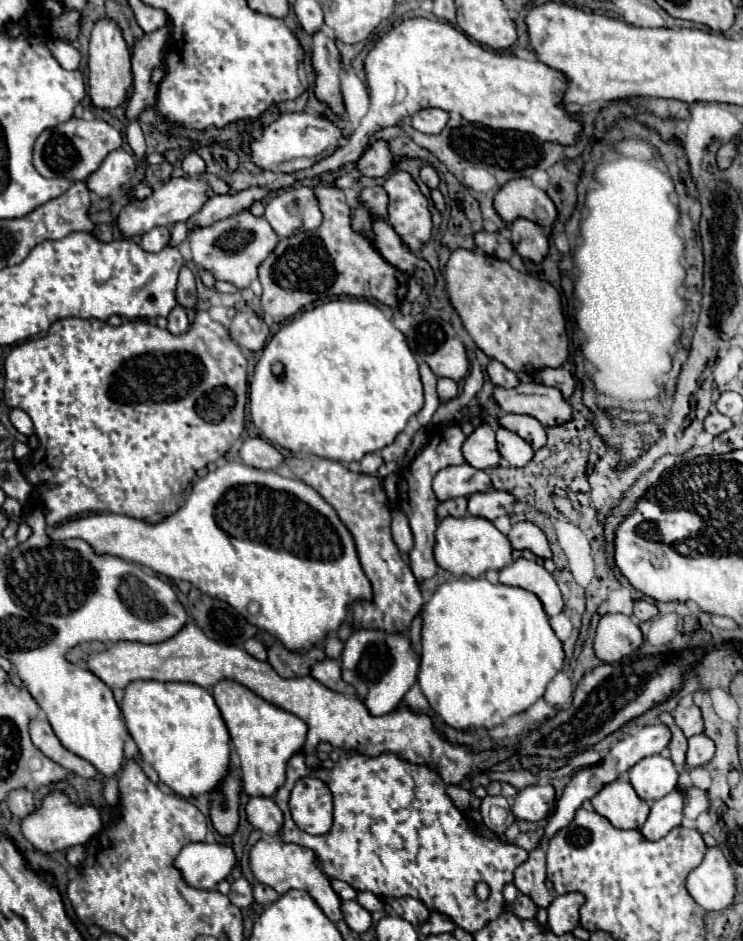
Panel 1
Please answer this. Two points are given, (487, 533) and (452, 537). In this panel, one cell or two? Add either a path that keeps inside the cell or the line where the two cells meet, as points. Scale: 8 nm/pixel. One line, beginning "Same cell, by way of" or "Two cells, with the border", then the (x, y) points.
Same cell, by way of (453, 534)

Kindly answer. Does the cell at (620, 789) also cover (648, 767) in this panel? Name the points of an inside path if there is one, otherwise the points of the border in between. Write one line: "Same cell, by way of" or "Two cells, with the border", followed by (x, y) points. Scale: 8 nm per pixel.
Two cells, with the border (626, 776), (629, 779), (631, 786), (635, 788), (635, 792), (637, 792), (637, 794), (641, 798), (643, 798), (643, 800), (646, 800), (651, 804)

